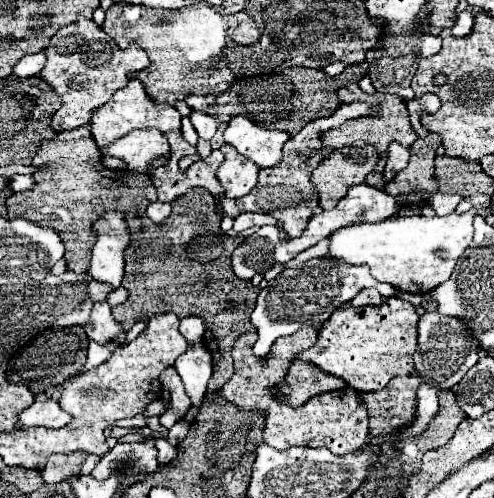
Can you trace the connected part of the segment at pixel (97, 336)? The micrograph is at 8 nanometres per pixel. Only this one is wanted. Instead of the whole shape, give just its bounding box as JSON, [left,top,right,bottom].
[84,302,124,344]

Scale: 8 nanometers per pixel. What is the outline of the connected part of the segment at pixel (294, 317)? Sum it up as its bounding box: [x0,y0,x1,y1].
[250,258,398,358]

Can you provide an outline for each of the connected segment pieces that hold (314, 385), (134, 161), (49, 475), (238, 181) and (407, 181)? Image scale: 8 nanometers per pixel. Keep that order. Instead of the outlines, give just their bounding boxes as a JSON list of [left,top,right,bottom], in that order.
[[272,362,346,408],[108,130,170,174],[40,454,86,482],[216,144,260,198],[384,134,442,202]]

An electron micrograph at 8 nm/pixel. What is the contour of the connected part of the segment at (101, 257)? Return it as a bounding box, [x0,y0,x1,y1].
[88,212,128,288]

